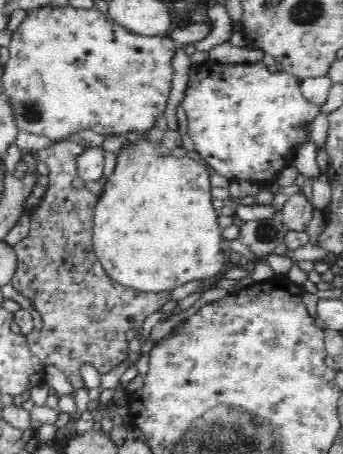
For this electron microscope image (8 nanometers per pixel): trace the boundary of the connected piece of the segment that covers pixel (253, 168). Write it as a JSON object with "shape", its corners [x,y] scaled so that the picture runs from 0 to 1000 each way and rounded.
{"shape":[[[609,130],[554,145],[536,214],[519,240],[548,256],[542,293],[566,313],[577,348],[641,390],[673,399],[708,394],[735,403],[790,405],[834,359],[898,317],[904,278],[930,253],[933,236],[895,222],[875,194],[878,174],[822,152],[790,161],[770,141],[641,137]]]}

